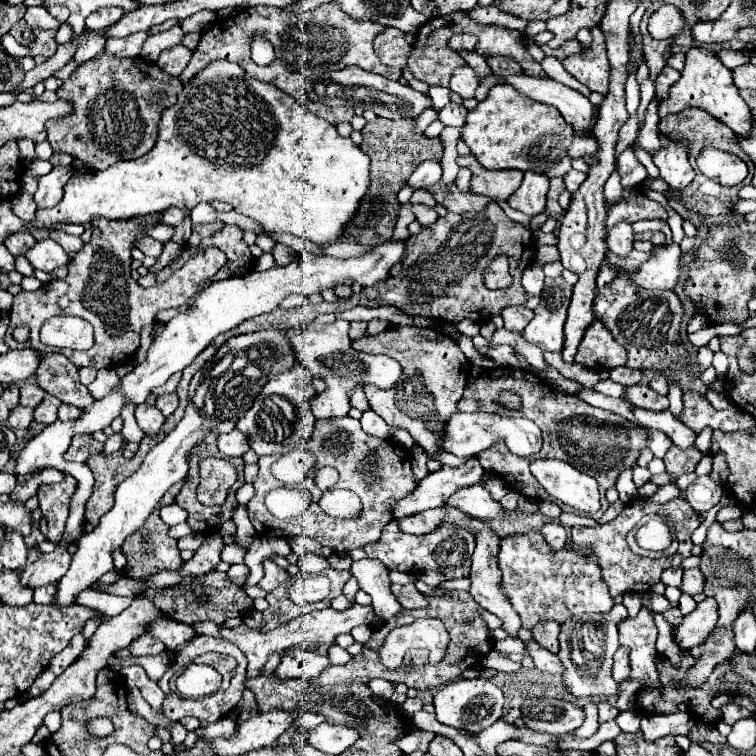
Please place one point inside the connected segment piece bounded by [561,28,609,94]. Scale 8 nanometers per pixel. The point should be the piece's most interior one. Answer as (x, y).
(590, 65)

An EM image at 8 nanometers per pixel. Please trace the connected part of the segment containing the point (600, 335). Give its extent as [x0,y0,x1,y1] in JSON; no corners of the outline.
[575,318,627,372]

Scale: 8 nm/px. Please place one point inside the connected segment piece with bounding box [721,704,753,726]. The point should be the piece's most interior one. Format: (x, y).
(732, 713)

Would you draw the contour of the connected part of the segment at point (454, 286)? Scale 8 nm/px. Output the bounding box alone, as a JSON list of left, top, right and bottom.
[353,202,537,322]

